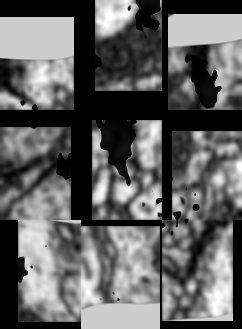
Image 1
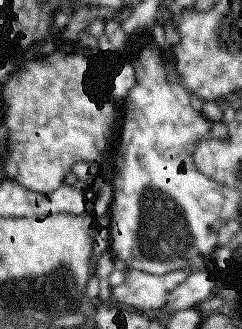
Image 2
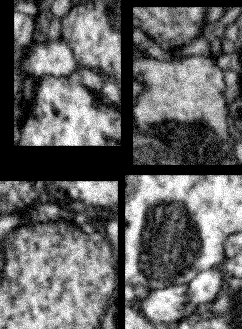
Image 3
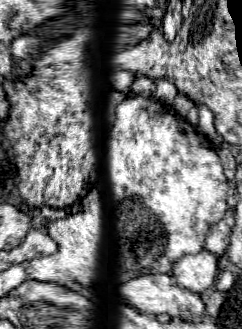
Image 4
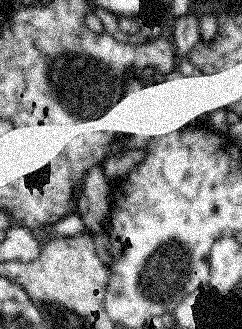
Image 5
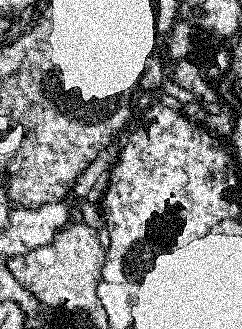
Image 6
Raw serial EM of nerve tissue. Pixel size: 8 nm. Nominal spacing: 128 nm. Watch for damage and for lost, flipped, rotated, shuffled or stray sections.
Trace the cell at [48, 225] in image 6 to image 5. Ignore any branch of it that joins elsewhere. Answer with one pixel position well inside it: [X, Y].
[20, 246]

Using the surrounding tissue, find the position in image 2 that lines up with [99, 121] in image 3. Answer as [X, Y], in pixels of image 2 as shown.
[198, 137]

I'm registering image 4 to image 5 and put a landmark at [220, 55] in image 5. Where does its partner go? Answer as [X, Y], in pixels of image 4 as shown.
[190, 66]

